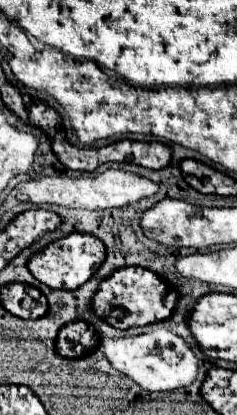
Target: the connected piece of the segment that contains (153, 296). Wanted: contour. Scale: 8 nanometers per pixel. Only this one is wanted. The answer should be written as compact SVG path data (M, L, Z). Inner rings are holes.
M128 266L112 272L112 276L104 278L92 296L90 302L94 314L114 328L126 330L126 328L136 328L136 326L146 326L152 322L162 322L170 318L174 306L176 306L176 290L170 288L158 274L154 274L148 268L140 266ZM112 310L122 310L122 316L114 316Z

